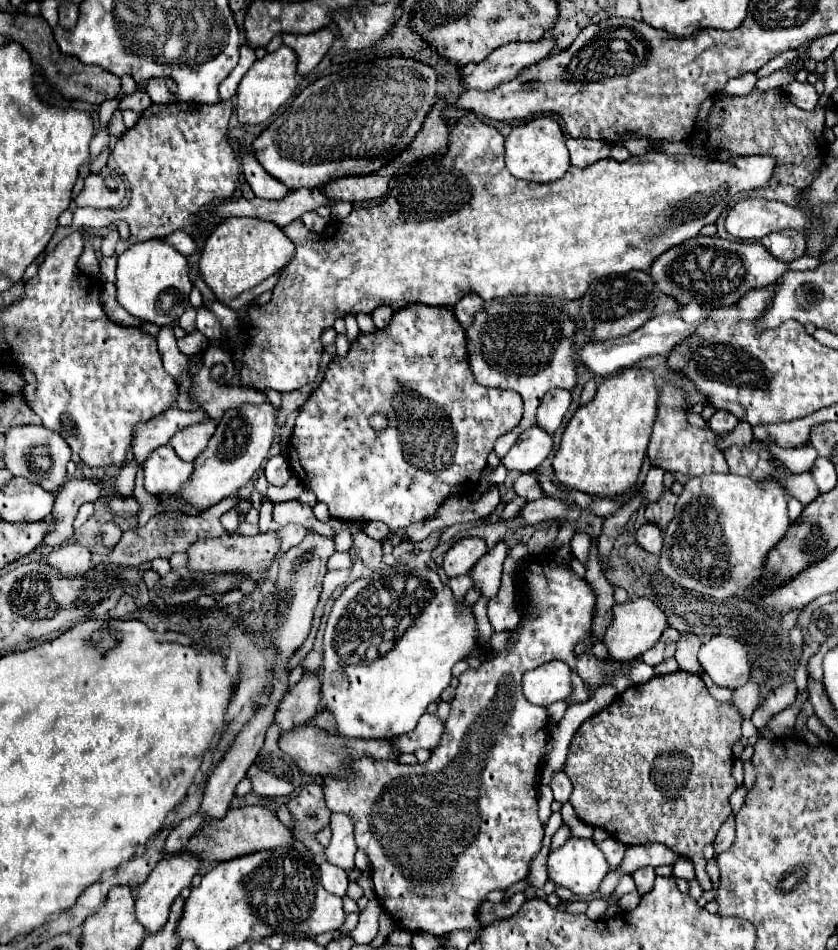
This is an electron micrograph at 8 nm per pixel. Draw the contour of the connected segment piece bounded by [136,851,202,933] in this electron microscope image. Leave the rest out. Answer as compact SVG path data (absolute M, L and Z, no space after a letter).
M188 851L164 855L164 859L154 867L150 877L140 885L138 899L136 899L136 919L146 927L148 933L156 933L164 927L172 901L180 895L180 891L184 887L190 887L192 877L200 871L200 867L202 867L202 859L196 857L194 853L188 853Z

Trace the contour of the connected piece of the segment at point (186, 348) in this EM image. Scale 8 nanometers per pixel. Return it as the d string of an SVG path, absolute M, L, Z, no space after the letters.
M194 331L192 335L184 335L182 339L178 339L178 349L184 355L196 355L204 349L204 345L208 345L208 339L200 331Z

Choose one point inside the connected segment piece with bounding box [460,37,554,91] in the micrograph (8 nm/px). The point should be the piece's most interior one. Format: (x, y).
(503, 64)

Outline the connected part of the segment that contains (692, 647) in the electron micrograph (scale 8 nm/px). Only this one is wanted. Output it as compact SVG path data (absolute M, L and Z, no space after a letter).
M684 633L680 635L678 643L676 643L676 661L680 665L682 671L688 671L688 673L694 673L694 675L700 675L702 673L702 667L698 663L698 649L700 649L700 639L694 635L694 633Z

